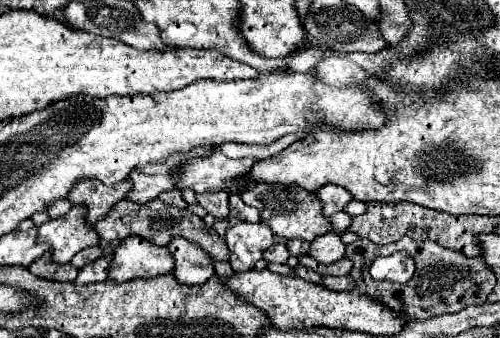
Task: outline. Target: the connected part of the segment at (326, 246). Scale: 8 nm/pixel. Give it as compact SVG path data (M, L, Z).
M329 231L321 237L317 237L315 241L311 241L311 251L309 255L313 259L317 259L323 265L335 263L339 259L343 259L345 255L345 245L341 243L341 237L335 231Z

